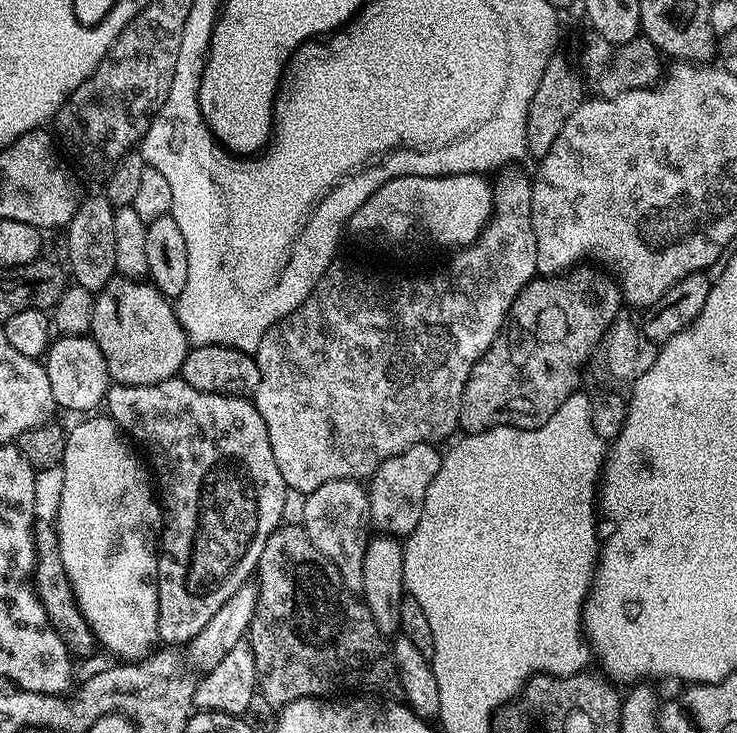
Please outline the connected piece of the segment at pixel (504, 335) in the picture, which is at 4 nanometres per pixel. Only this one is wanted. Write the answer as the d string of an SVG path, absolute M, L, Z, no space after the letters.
M577 266L567 274L540 276L531 280L512 303L504 329L486 354L472 367L460 399L459 431L464 434L485 432L491 428L534 428L543 424L553 410L581 387L578 378L591 361L600 339L622 310L622 297L611 275L592 266Z

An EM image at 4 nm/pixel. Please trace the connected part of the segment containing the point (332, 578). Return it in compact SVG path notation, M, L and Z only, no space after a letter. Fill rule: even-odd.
M281 523L280 527L274 530L274 534L270 534L270 538L266 538L266 546L262 546L262 558L258 562L254 576L259 585L257 608L254 610L253 622L246 636L249 641L252 639L250 650L254 654L254 662L256 663L256 683L259 695L261 697L264 695L265 702L273 704L273 709L279 710L290 702L300 700L303 696L327 697L332 694L328 692L334 691L335 688L360 690L364 685L371 683L374 683L379 690L392 690L397 687L392 683L392 669L396 667L396 663L392 661L389 641L380 633L378 626L374 626L374 618L370 614L370 610L364 605L363 599L357 593L345 588L342 582L342 574L338 574L338 566L334 566L334 562L325 560L323 554L314 546L314 542L308 540L308 535L304 533L301 525Z

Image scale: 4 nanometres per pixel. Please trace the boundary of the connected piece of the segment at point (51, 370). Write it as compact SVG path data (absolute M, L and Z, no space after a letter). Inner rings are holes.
M57 335L48 345L48 351L42 363L50 378L50 390L61 409L69 408L72 412L88 414L105 403L110 387L110 377L106 358L98 350L98 342L91 335L61 336ZM92 408L92 409L91 409Z

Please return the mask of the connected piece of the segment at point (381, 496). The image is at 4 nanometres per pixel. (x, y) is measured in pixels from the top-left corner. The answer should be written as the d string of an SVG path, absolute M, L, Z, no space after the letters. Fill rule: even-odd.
M415 444L402 454L386 458L382 466L370 477L367 485L370 502L370 520L376 524L381 533L397 538L411 537L418 526L418 518L422 518L422 502L426 502L426 490L430 490L430 482L434 482L434 474L438 474L438 466L442 459L439 447L431 444Z

